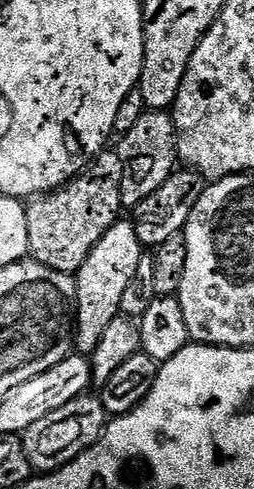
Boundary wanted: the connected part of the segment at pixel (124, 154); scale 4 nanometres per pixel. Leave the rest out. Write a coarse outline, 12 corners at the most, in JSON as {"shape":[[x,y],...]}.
{"shape":[[169,110],[147,111],[117,140],[123,208],[179,166]]}

